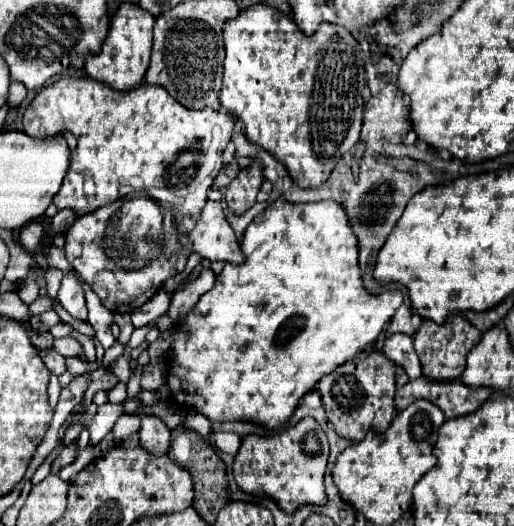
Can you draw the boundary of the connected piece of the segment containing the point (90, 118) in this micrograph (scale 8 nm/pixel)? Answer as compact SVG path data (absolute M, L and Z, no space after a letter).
M60 78L42 88L24 112L24 130L32 136L50 136L56 132L72 132L78 138L76 152L72 152L68 174L60 192L54 196L58 208L72 208L78 216L106 206L126 194L142 194L168 206L178 220L178 228L188 232L196 224L196 210L204 206L206 192L222 168L222 152L226 150L236 118L228 112L204 108L188 110L176 102L164 86L142 82L130 90L114 90L106 82L94 78Z

